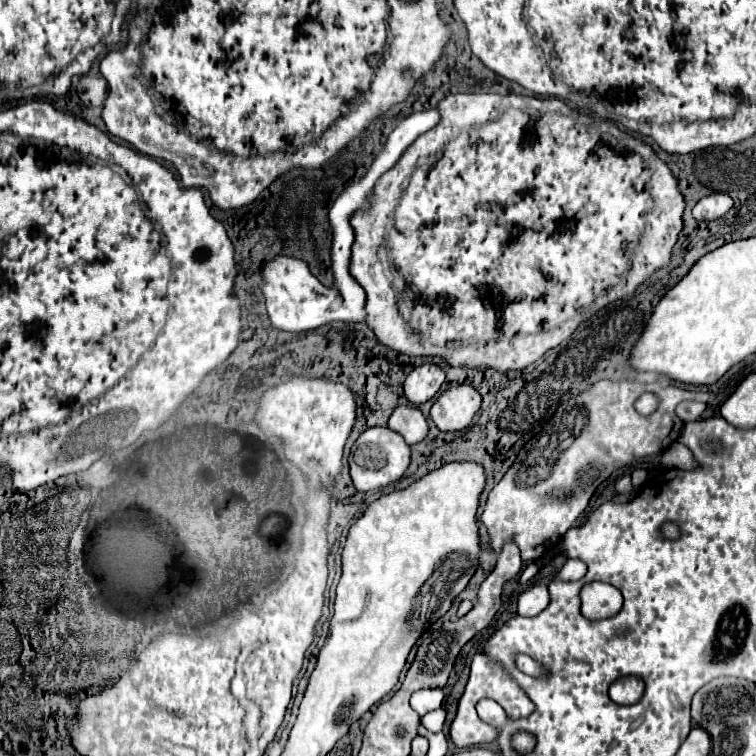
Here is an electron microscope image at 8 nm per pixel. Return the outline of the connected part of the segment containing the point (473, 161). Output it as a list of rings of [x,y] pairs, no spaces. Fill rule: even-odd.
[[[455,94],[455,96],[445,96],[441,102],[439,102],[439,112],[443,116],[443,120],[439,122],[439,126],[433,128],[433,132],[425,132],[423,136],[419,136],[411,148],[401,156],[399,164],[389,170],[387,174],[383,174],[383,178],[379,178],[379,182],[375,184],[375,192],[373,192],[373,200],[371,200],[371,210],[367,212],[359,212],[353,216],[351,220],[351,226],[355,230],[355,244],[353,244],[353,256],[351,256],[351,274],[355,276],[355,280],[365,288],[367,292],[367,324],[369,328],[373,328],[377,340],[381,344],[387,344],[391,346],[393,350],[401,352],[401,354],[409,354],[409,356],[439,356],[443,360],[447,360],[451,366],[473,366],[473,368],[495,368],[499,372],[509,372],[509,370],[519,370],[519,368],[525,368],[529,366],[531,362],[535,362],[537,358],[541,358],[549,348],[557,346],[561,340],[565,340],[575,326],[565,326],[567,320],[579,320],[583,318],[585,310],[591,306],[590,310],[594,310],[594,314],[601,308],[604,308],[609,303],[608,296],[601,297],[601,294],[605,294],[605,290],[609,290],[611,286],[617,286],[617,288],[631,288],[631,292],[651,276],[651,272],[655,272],[657,268],[665,266],[671,258],[671,250],[677,242],[677,234],[681,232],[683,228],[682,215],[685,209],[685,202],[683,202],[683,196],[678,187],[678,182],[673,176],[671,170],[667,164],[657,157],[657,154],[650,145],[644,143],[641,138],[635,137],[625,132],[621,132],[613,122],[609,120],[595,120],[591,116],[585,116],[585,114],[579,114],[579,112],[573,112],[569,110],[563,102],[559,100],[535,100],[535,98],[527,98],[527,96],[491,96],[491,94]],[[543,106],[553,106],[551,112],[543,112]],[[391,280],[399,280],[397,282],[397,294],[391,292]],[[405,292],[415,292],[417,296],[411,298],[409,302],[403,302],[405,306],[405,312],[409,312],[411,316],[401,316],[401,310],[397,306],[401,306],[401,294]]]

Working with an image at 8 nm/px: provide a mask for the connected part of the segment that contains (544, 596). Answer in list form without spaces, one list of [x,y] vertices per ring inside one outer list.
[[[535,584],[531,588],[527,588],[521,596],[519,596],[519,616],[535,616],[541,610],[545,610],[549,604],[549,592],[547,586]]]

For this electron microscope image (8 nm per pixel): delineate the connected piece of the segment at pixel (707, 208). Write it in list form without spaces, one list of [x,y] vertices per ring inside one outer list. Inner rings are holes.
[[[713,192],[705,198],[701,198],[695,208],[693,208],[693,216],[697,220],[715,220],[721,218],[729,208],[733,206],[733,200],[729,194],[721,194],[721,192]]]

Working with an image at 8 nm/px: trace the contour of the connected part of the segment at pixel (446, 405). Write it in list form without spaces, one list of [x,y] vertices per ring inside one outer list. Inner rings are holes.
[[[459,384],[445,390],[431,406],[431,420],[441,432],[463,430],[471,426],[481,406],[481,396],[473,386]]]

